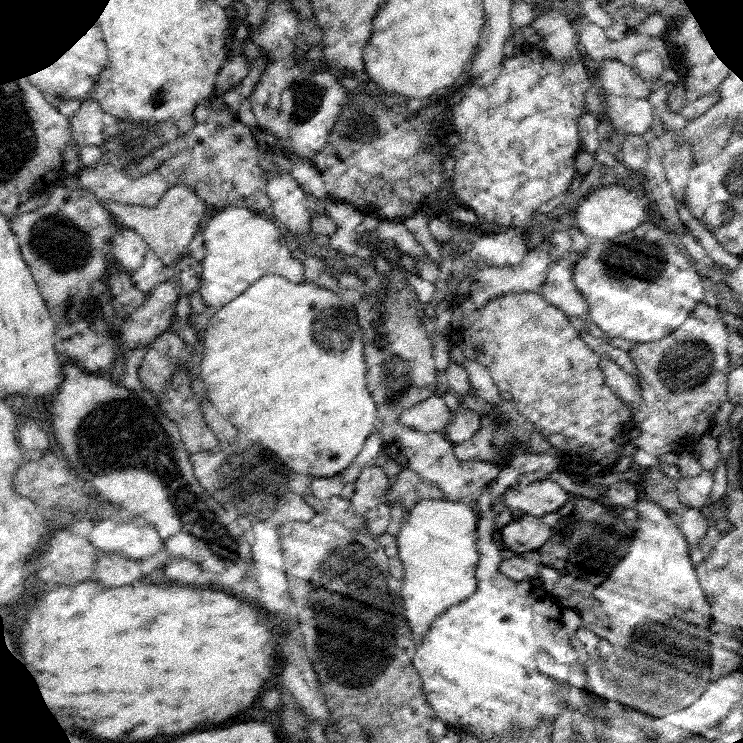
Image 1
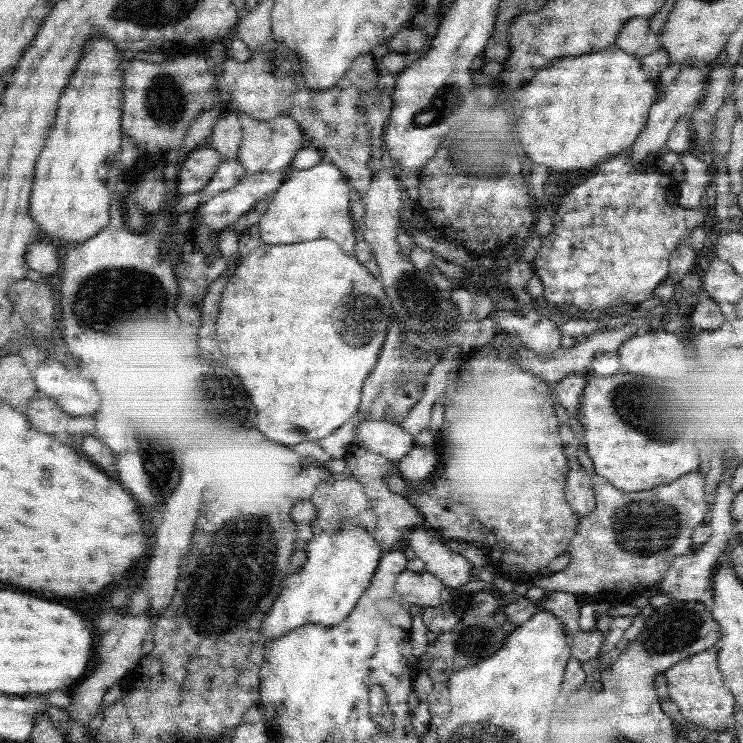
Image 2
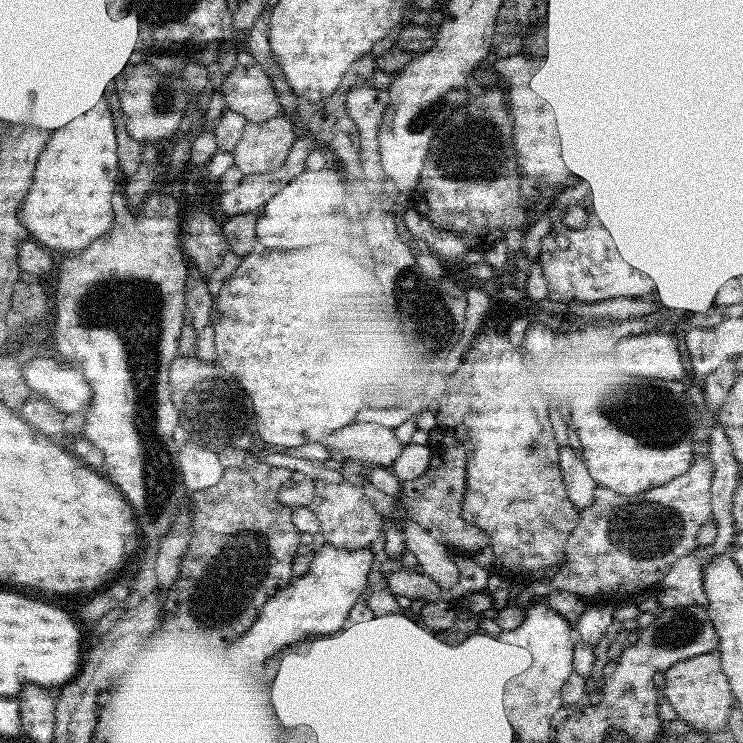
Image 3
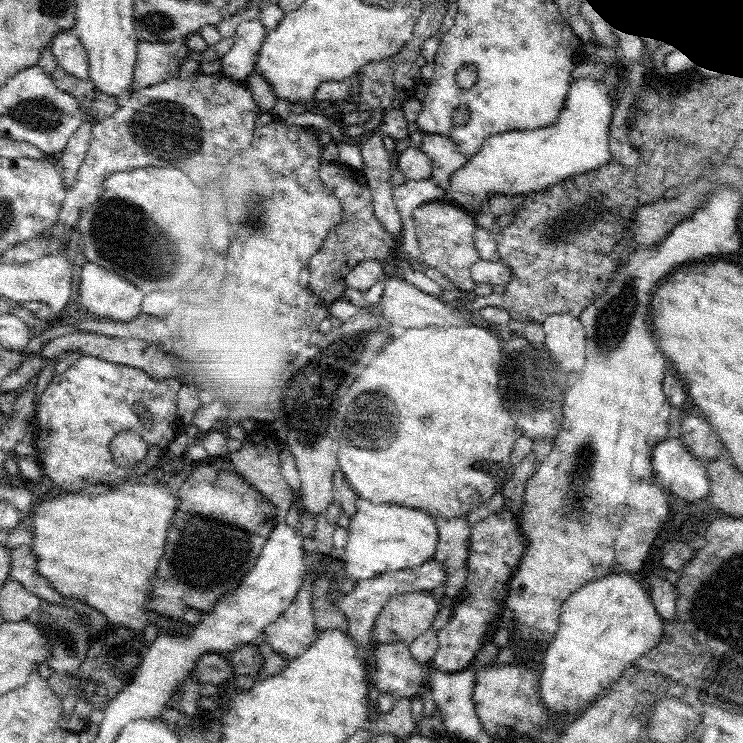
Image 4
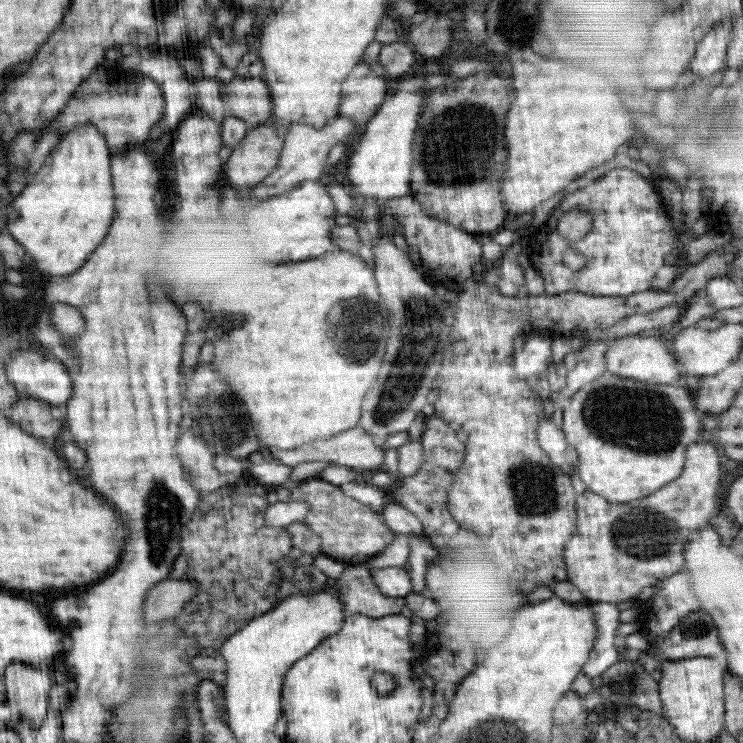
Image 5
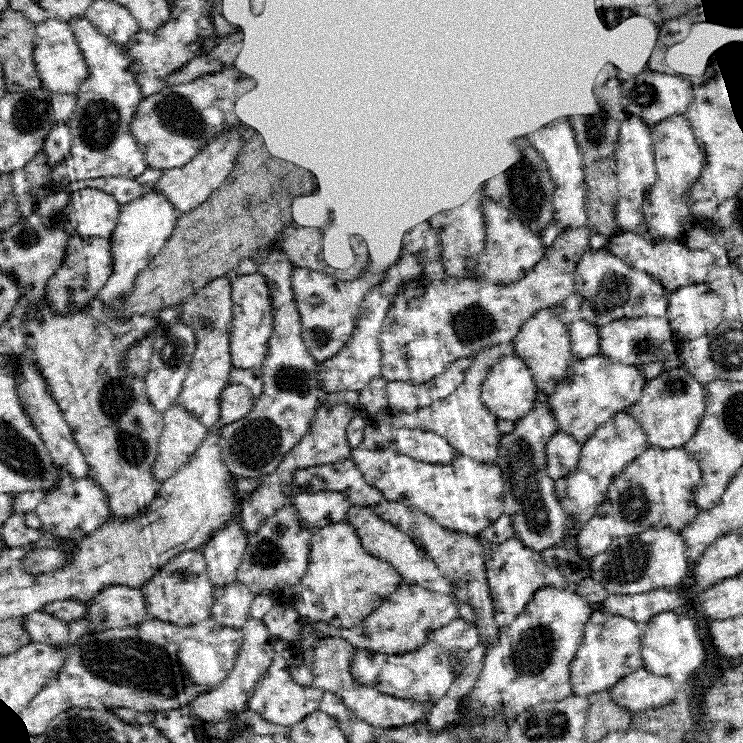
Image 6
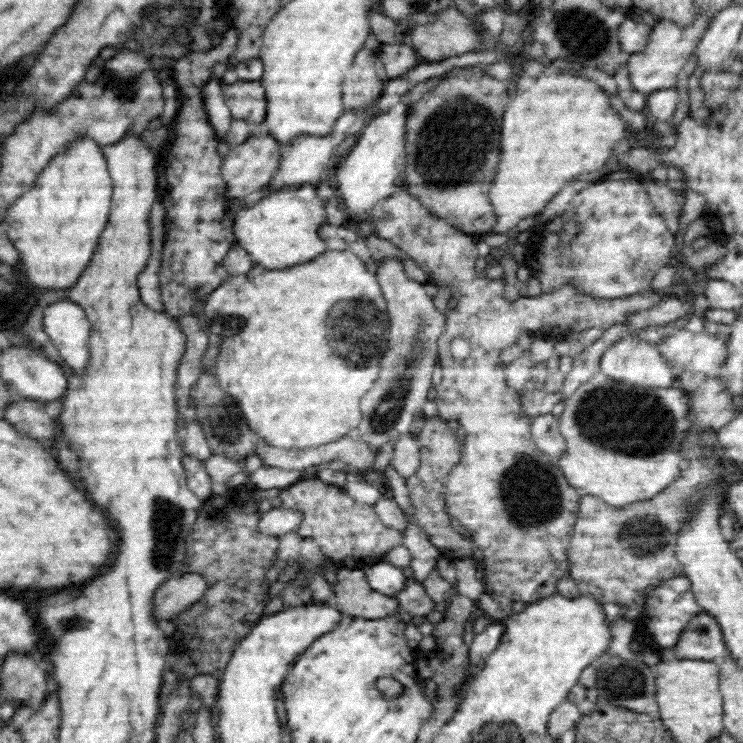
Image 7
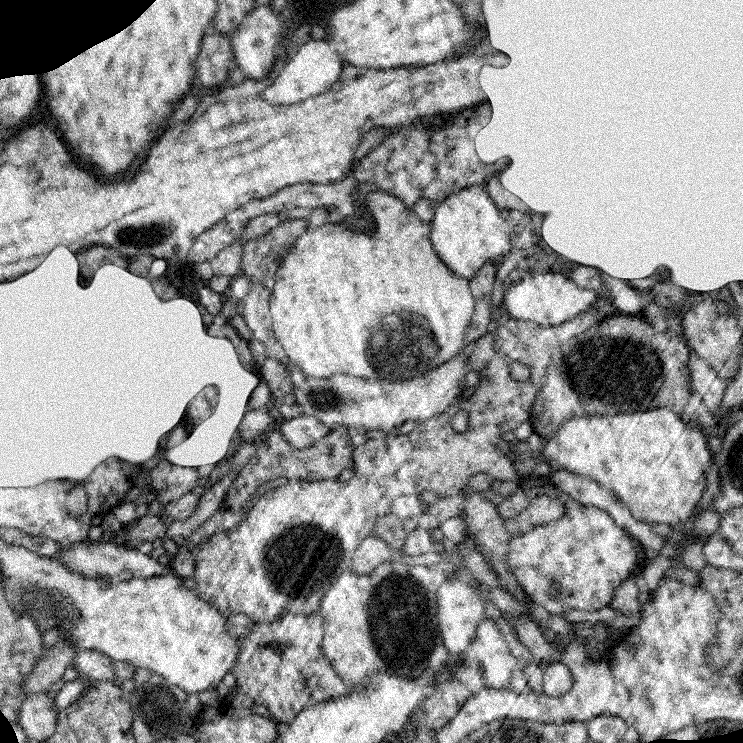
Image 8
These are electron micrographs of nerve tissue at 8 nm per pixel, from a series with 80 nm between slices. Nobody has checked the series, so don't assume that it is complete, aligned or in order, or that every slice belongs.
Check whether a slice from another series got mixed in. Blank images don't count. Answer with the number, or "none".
6

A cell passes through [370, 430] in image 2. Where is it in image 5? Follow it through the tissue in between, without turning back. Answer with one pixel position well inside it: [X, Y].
[355, 449]

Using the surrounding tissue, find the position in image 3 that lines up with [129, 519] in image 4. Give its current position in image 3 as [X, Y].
[551, 152]

